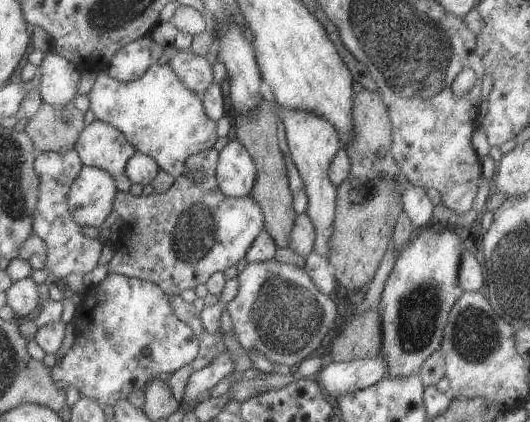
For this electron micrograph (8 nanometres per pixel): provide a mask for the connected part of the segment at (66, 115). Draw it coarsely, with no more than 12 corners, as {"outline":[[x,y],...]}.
{"outline":[[43,101],[25,131],[39,152],[65,155],[86,127],[73,102]]}

